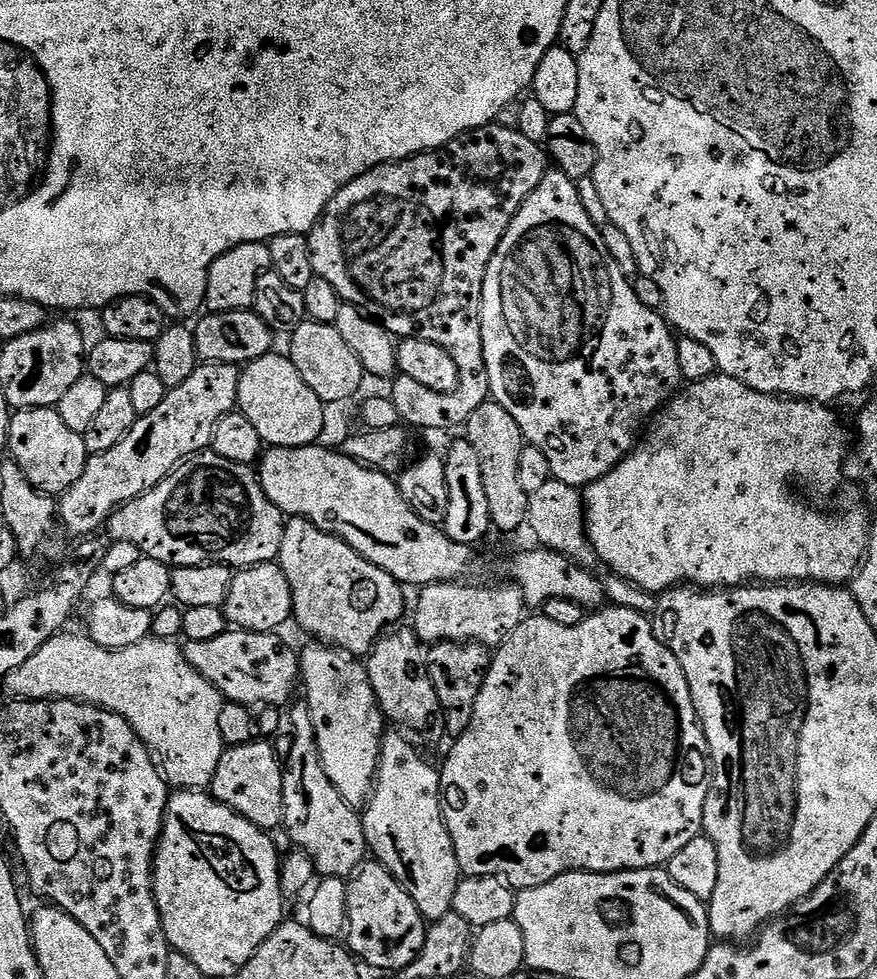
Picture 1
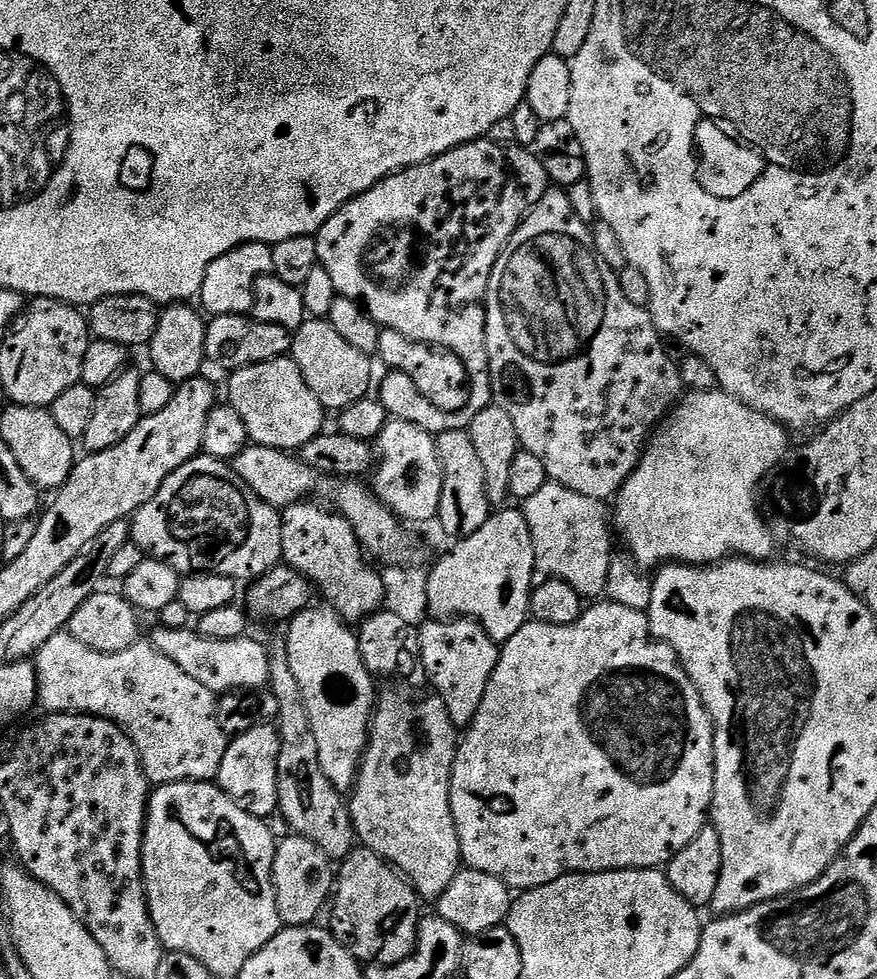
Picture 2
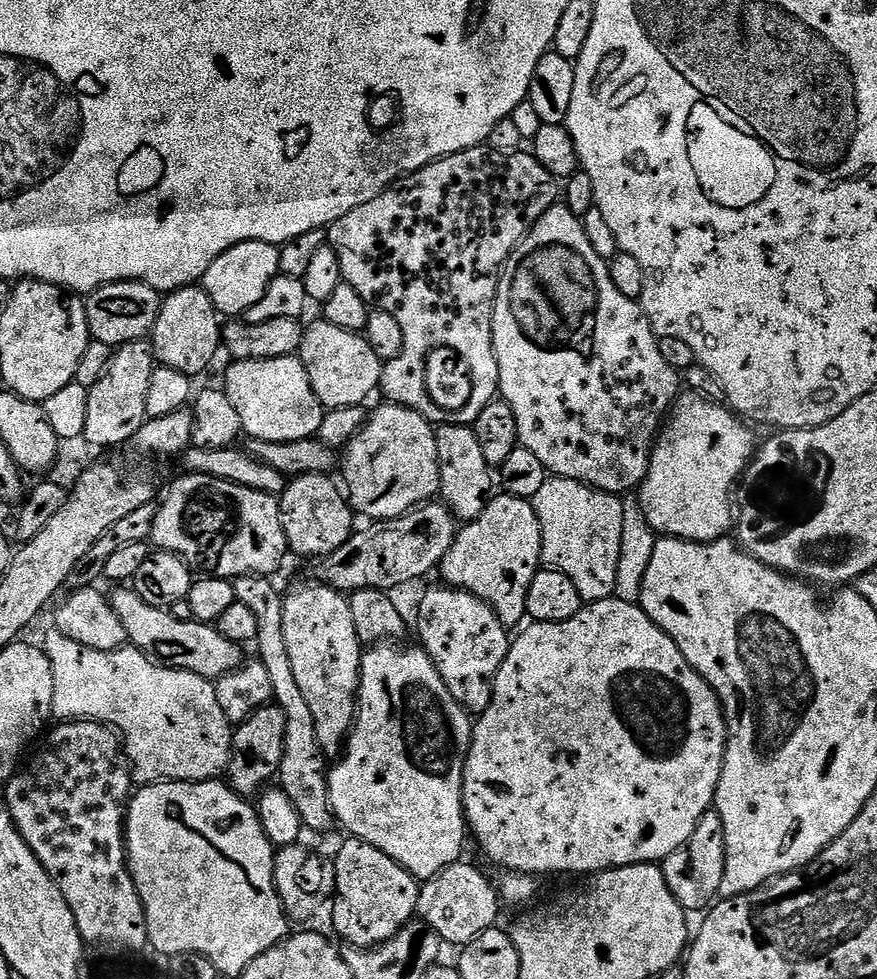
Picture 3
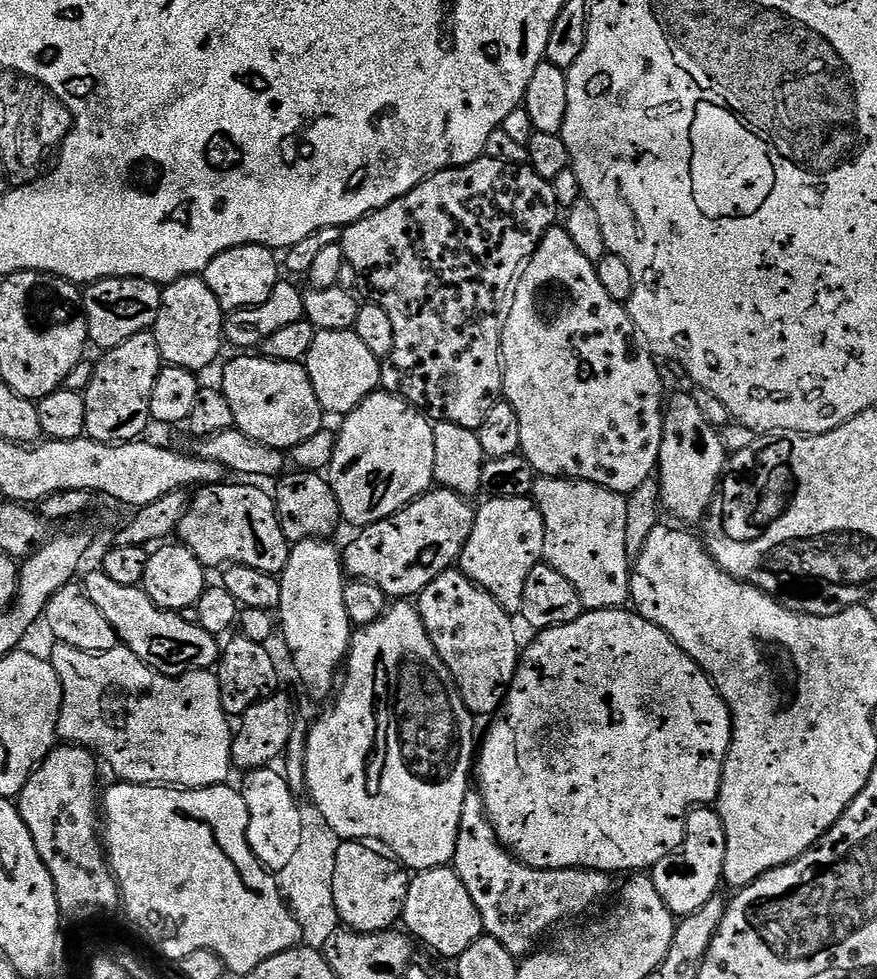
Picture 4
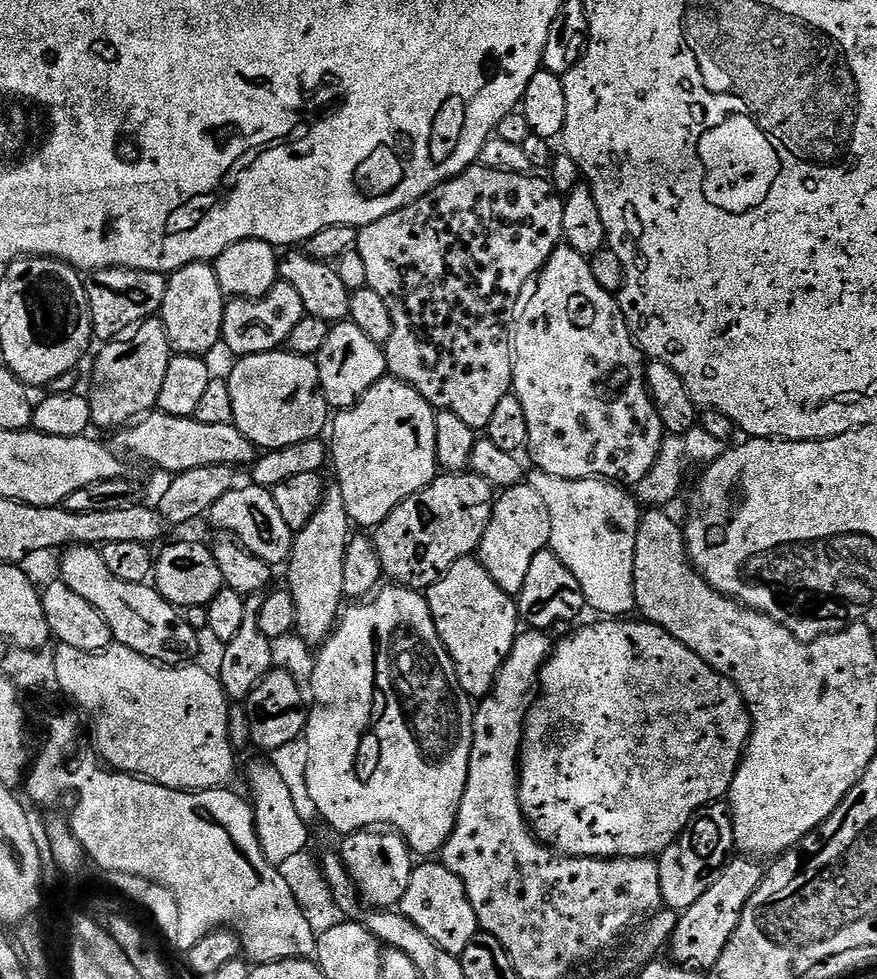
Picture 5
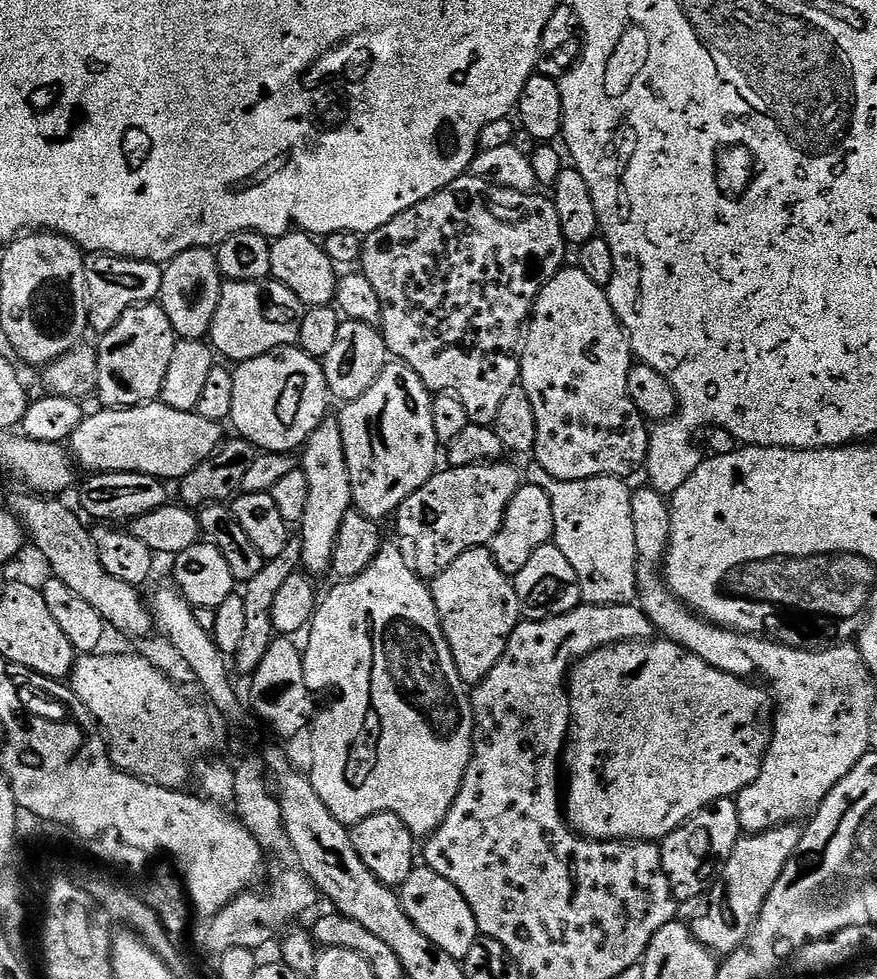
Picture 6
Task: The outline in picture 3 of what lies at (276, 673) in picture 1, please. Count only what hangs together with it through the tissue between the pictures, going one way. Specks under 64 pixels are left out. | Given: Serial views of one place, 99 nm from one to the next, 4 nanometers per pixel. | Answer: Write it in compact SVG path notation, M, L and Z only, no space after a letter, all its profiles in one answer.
M120 586L115 589L116 593L111 593L110 599L112 605L114 606L114 610L118 614L118 618L122 618L122 626L126 626L126 634L128 635L131 647L139 648L141 652L144 653L145 656L167 666L170 668L181 668L182 670L186 670L187 672L193 672L194 674L198 674L202 678L206 678L210 681L217 681L220 677L227 674L227 672L234 672L237 668L241 667L242 661L245 659L246 653L245 649L241 647L241 645L235 644L234 642L230 642L230 638L226 638L223 636L215 626L210 624L202 624L195 620L190 621L179 621L176 618L172 617L168 610L163 608L155 608L154 606L150 606L135 590L128 586Z

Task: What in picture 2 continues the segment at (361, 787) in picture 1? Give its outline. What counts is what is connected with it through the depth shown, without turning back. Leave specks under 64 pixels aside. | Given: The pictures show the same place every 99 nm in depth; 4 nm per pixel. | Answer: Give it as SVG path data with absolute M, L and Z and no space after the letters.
M309 606L287 621L286 647L290 671L302 689L306 714L318 742L322 774L341 794L351 793L378 703L377 681L360 653L360 638L333 608Z

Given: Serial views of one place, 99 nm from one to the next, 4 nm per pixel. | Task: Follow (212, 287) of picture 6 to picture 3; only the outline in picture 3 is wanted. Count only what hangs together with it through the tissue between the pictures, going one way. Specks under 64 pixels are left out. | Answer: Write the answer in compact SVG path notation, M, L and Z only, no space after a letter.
M203 287L179 288L161 299L158 322L150 333L152 355L161 368L199 378L222 352L222 317Z

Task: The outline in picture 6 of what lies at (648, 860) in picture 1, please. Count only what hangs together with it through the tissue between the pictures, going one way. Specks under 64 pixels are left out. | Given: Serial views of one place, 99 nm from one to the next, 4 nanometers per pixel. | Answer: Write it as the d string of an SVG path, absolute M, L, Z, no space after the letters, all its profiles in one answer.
M667 638L634 640L623 644L610 644L590 655L584 656L572 666L568 677L568 697L572 699L572 726L568 730L566 747L562 757L566 769L566 819L573 832L590 840L650 840L663 841L675 828L685 824L698 810L710 806L719 800L734 798L762 770L766 750L772 741L772 721L774 719L774 701L769 689L764 686L755 688L743 676L718 670L687 652Z

